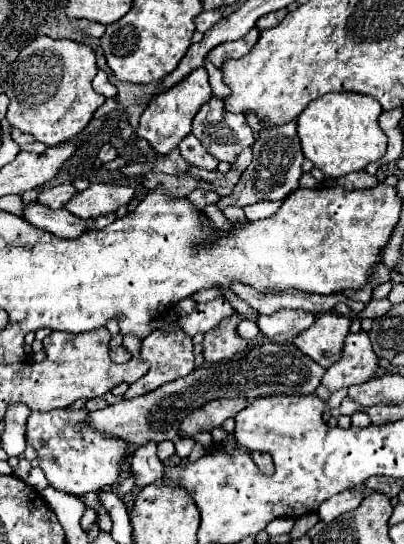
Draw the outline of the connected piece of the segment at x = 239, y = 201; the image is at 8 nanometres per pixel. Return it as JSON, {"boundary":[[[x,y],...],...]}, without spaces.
{"boundary":[[[290,120],[282,126],[266,126],[262,124],[260,136],[252,146],[252,162],[242,172],[238,184],[234,186],[232,194],[218,200],[218,208],[224,210],[226,206],[248,206],[262,200],[282,200],[290,192],[298,188],[298,180],[302,176],[302,162],[304,154],[300,148],[300,140],[296,134],[296,120]]]}

